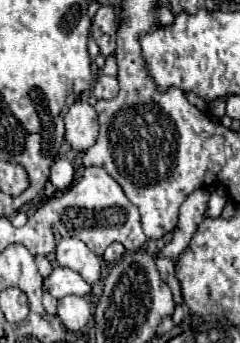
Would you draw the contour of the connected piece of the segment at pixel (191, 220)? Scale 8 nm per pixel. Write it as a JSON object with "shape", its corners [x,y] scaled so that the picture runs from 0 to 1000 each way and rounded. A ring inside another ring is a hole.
{"shape":[[[825,551],[800,569],[783,569],[783,580],[750,603],[750,633],[725,668],[725,691],[658,743],[717,755],[775,732],[775,714],[792,714],[792,691],[808,691],[825,650],[858,633],[875,569],[883,563],[867,551]]]}

